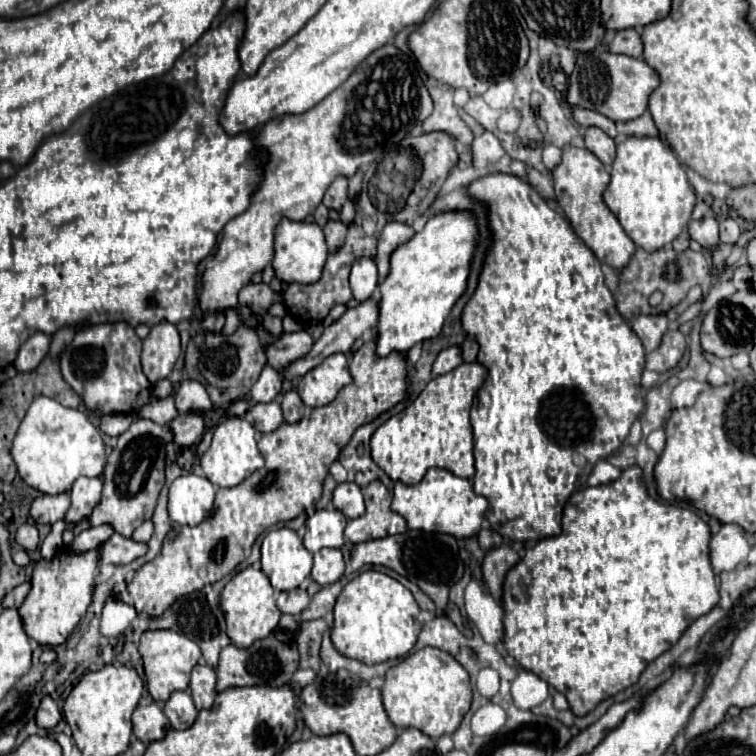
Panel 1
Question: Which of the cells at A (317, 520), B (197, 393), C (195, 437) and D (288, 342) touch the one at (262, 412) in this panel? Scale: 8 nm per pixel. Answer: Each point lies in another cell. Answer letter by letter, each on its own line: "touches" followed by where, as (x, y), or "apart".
A: apart
B: apart
C: apart
D: apart

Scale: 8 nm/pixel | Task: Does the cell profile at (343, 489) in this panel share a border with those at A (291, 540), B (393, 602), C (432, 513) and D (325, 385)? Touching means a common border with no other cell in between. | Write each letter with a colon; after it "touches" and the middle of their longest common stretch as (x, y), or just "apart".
A: apart
B: apart
C: apart
D: apart

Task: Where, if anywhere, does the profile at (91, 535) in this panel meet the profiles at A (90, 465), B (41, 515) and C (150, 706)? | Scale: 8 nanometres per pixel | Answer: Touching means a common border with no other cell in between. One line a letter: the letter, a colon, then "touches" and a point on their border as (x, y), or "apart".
A: apart
B: apart
C: apart

